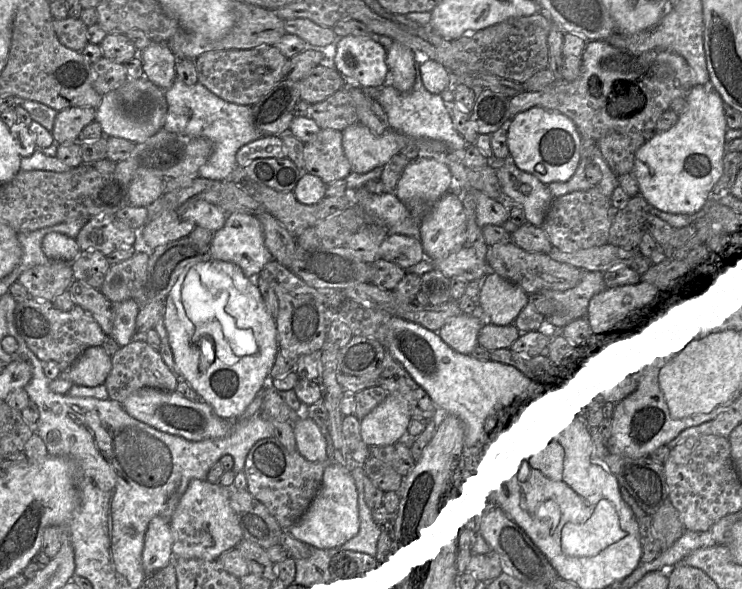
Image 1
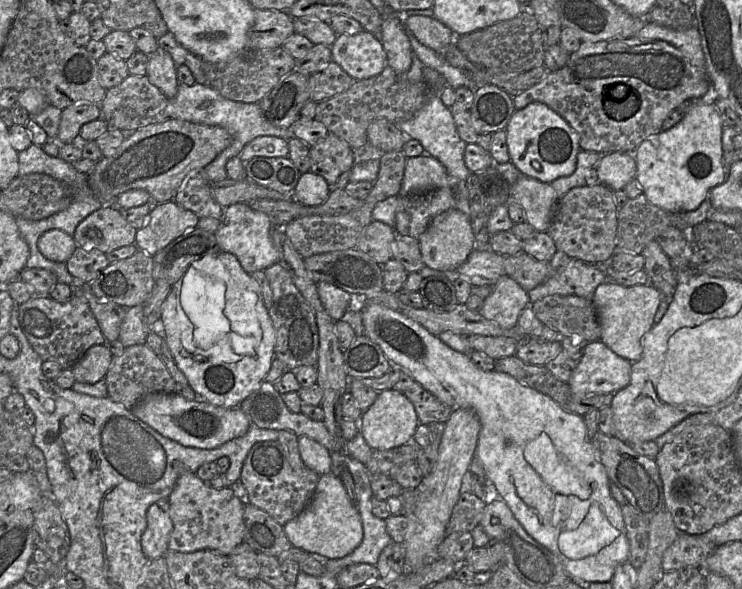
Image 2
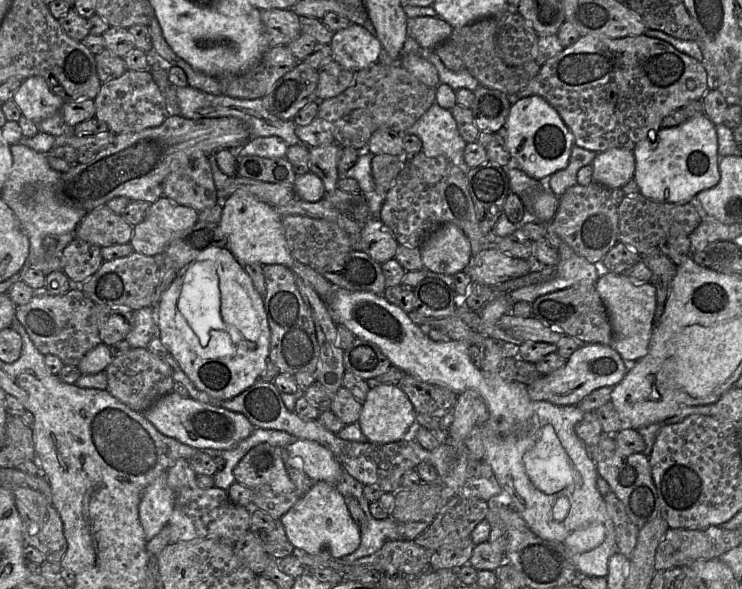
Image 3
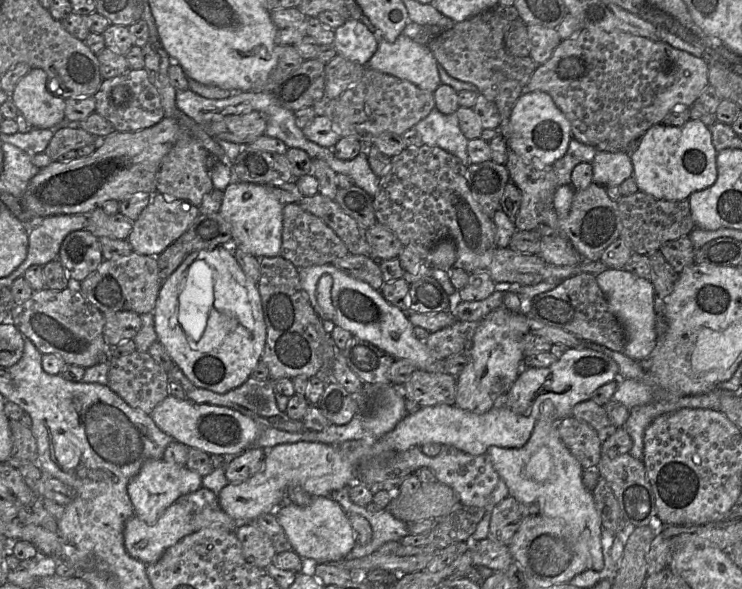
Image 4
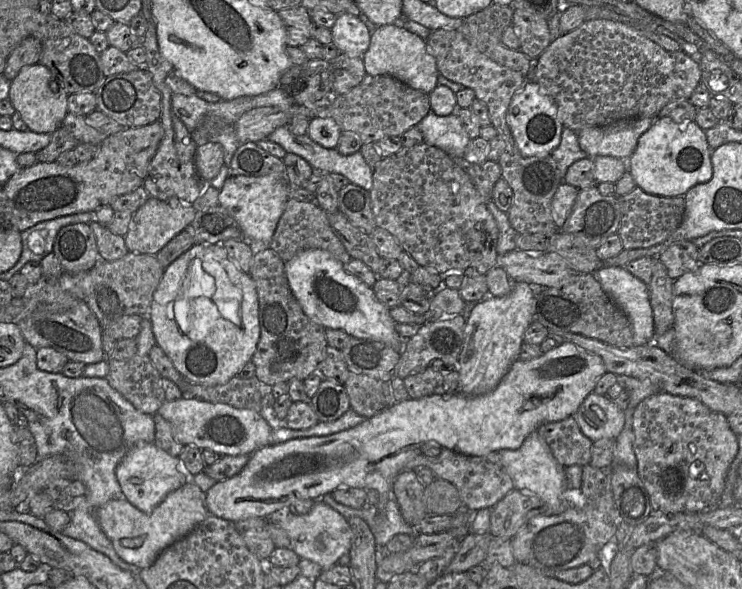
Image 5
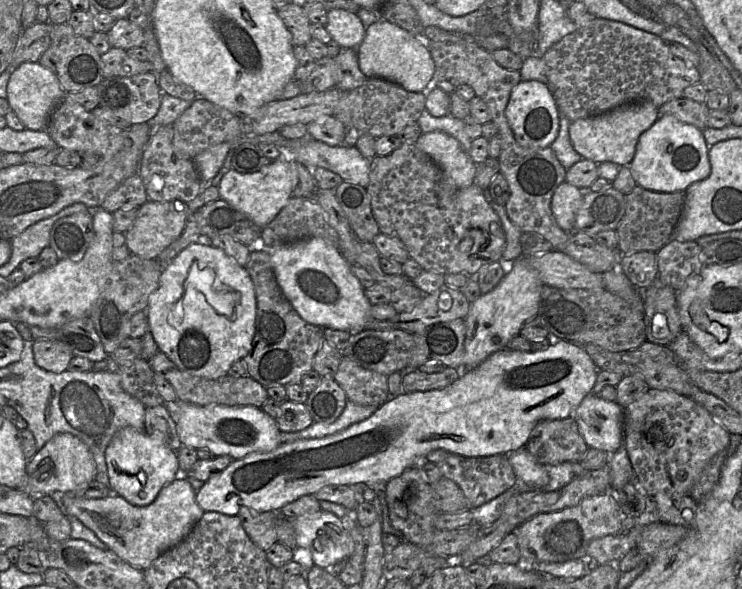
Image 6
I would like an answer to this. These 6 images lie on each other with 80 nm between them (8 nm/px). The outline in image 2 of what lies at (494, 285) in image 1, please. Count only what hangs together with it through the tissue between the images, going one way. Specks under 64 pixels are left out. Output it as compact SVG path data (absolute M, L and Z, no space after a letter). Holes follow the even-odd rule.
M505 274L491 287L480 314L500 327L510 329L517 325L520 313L530 305L528 293Z

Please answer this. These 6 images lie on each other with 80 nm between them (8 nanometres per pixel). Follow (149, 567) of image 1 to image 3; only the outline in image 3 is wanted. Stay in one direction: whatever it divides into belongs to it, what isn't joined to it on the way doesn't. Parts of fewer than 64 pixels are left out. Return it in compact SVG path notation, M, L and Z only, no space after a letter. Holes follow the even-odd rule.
M165 472L145 488L139 503L139 518L146 541L155 537L168 524L173 507L174 493L168 485Z

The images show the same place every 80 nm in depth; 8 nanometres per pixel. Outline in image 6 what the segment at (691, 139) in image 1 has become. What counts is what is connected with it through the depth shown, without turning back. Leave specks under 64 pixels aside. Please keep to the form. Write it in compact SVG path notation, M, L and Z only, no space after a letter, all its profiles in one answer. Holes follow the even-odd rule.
M663 115L640 135L635 155L628 166L636 184L647 190L684 193L691 184L709 176L708 149L703 131L672 115Z

